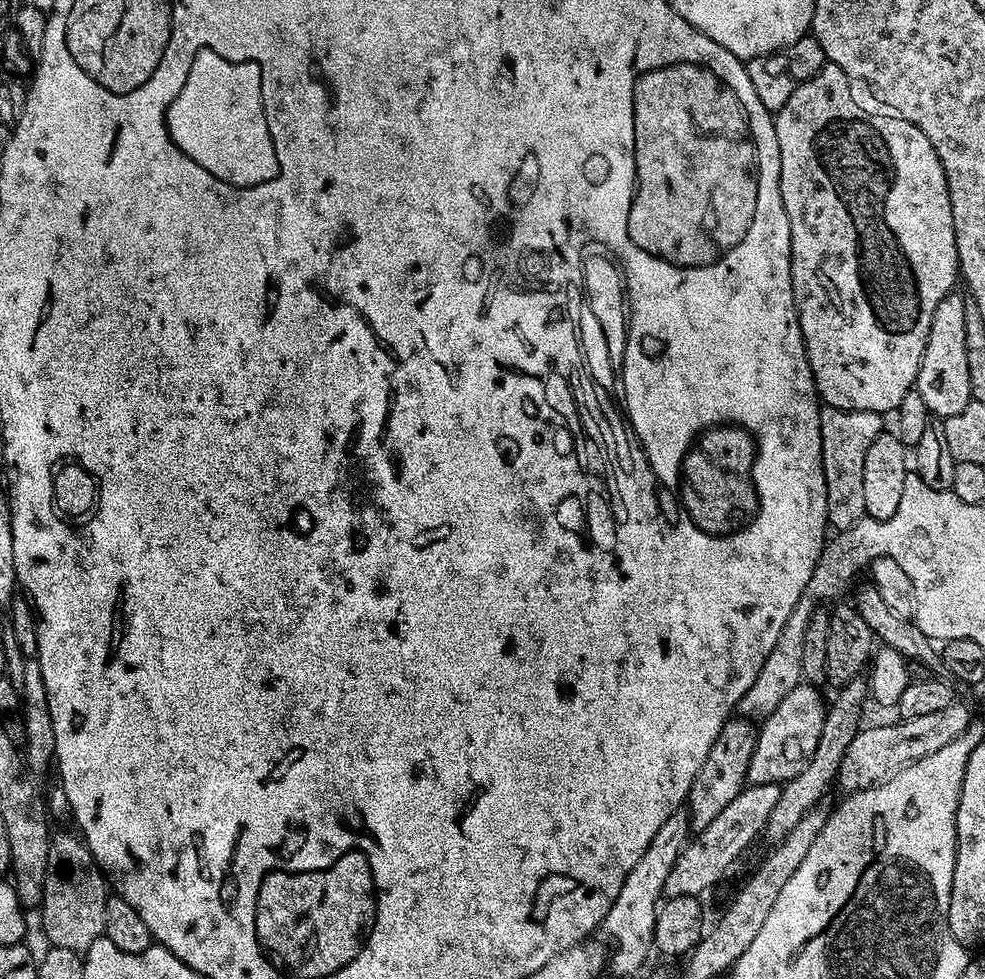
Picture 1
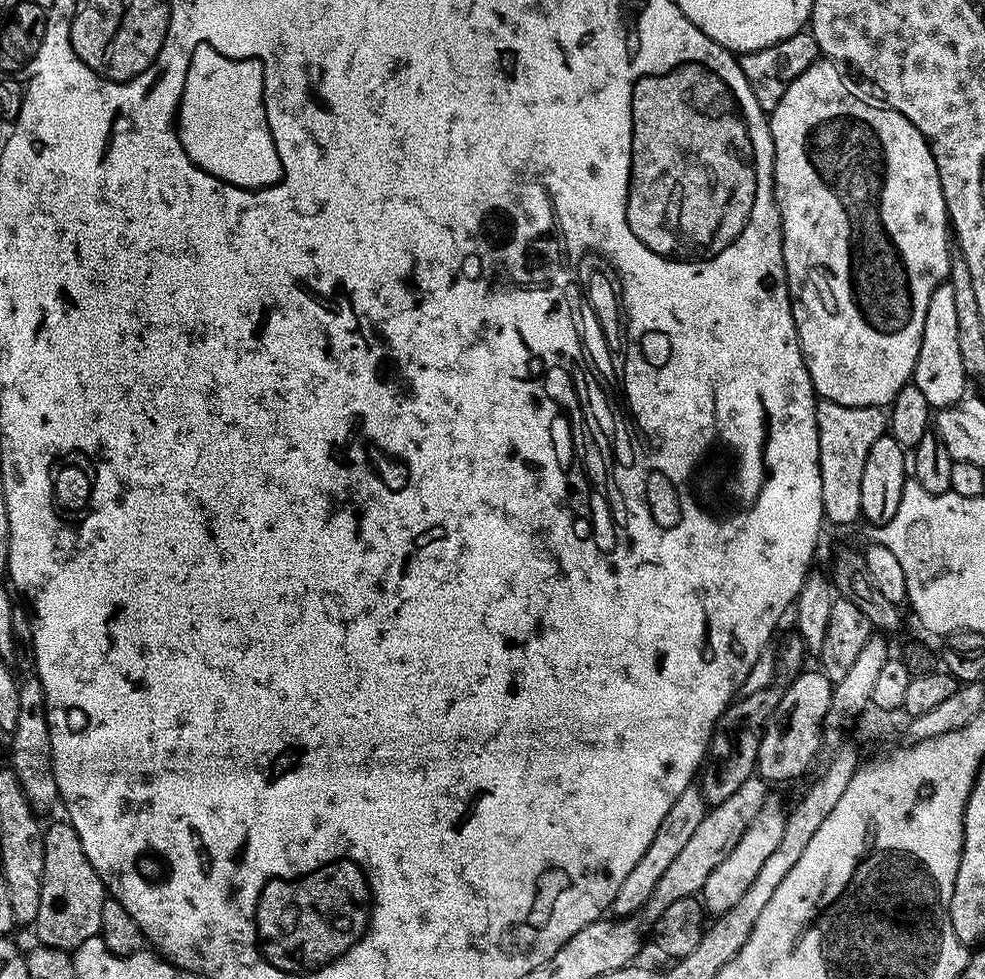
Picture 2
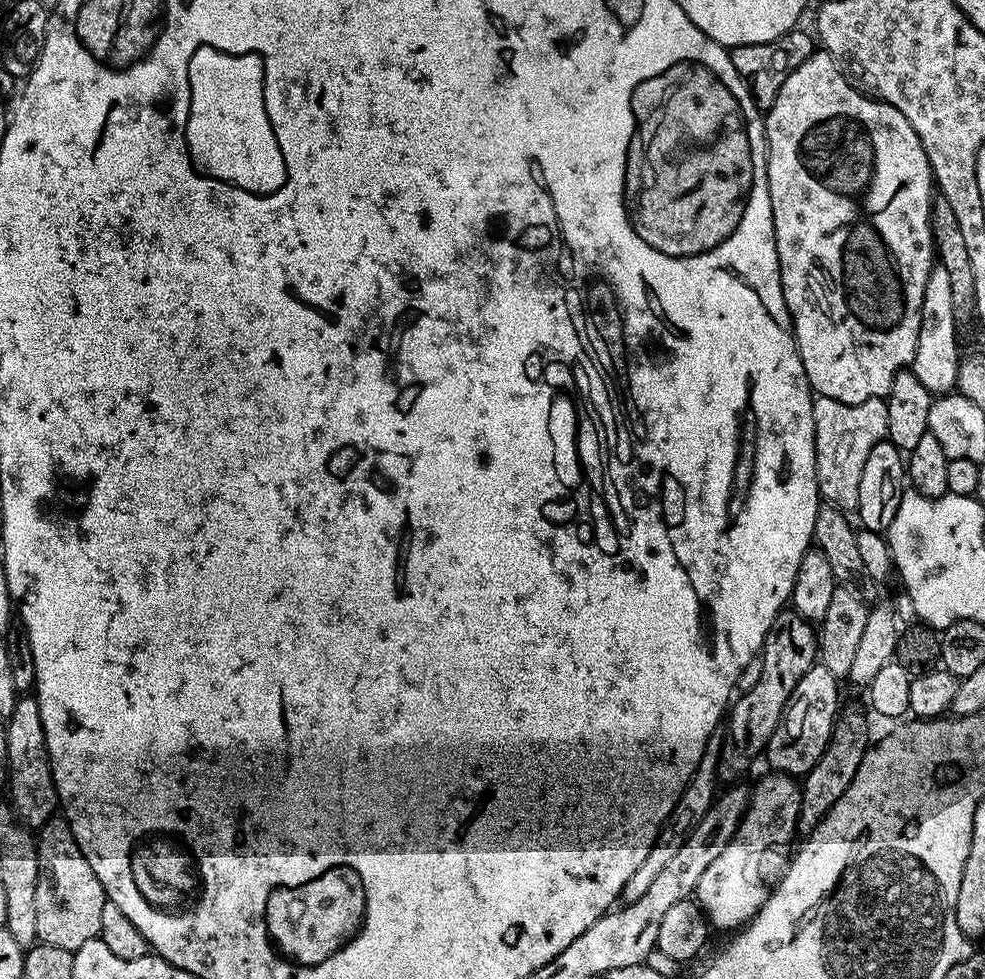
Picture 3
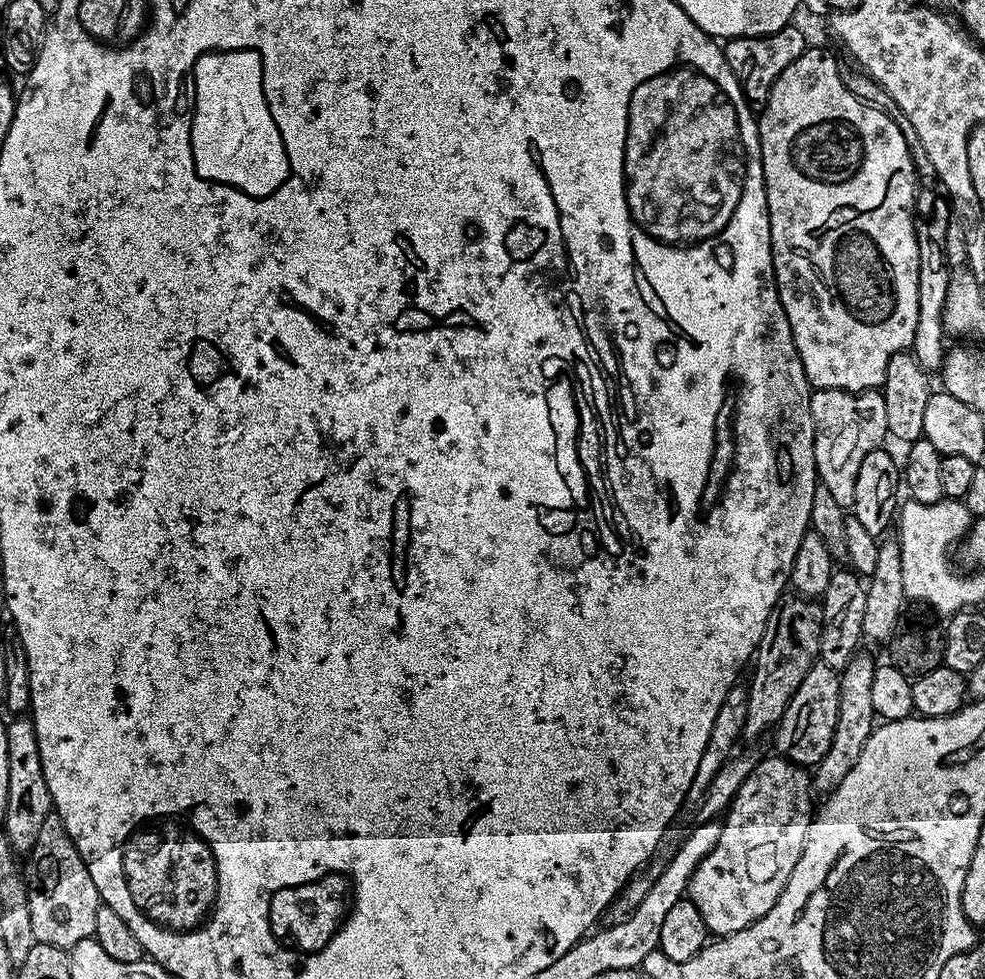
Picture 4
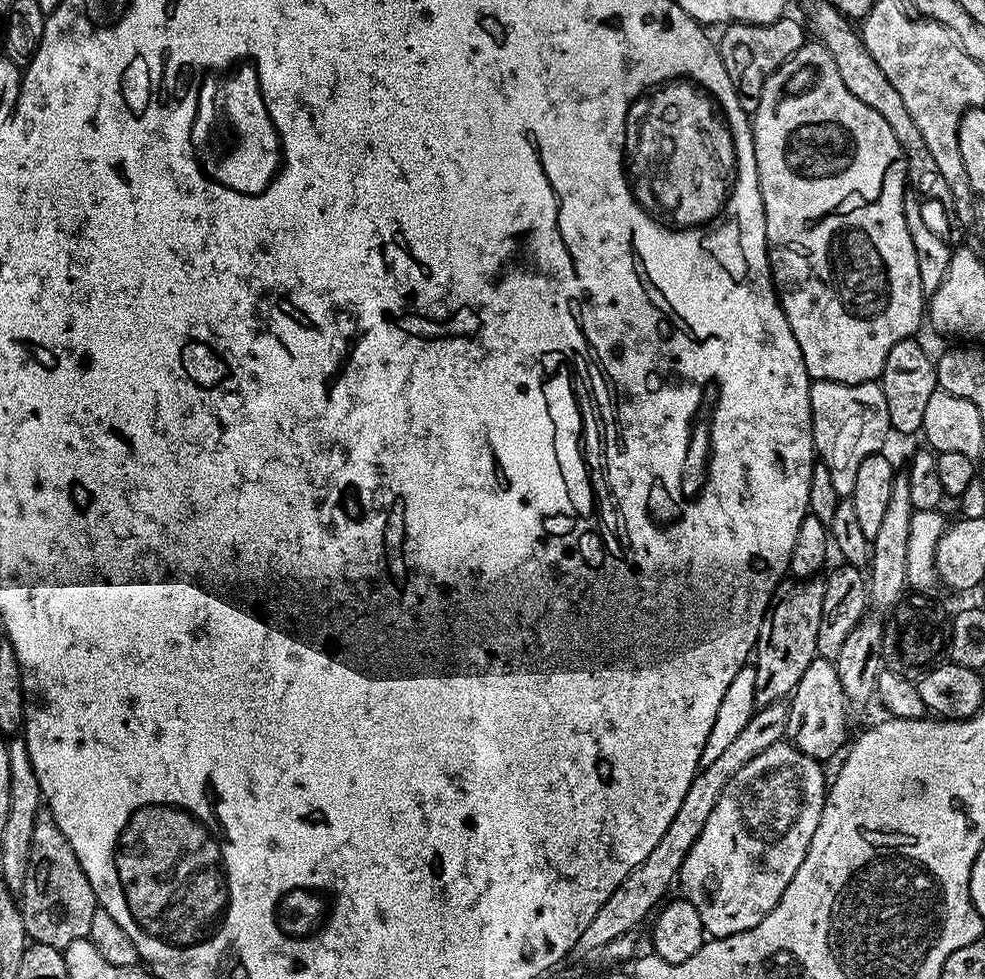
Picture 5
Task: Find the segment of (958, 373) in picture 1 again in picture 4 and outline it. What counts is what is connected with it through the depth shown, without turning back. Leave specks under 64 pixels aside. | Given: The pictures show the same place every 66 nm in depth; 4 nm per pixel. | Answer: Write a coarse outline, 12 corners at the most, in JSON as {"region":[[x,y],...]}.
{"region":[[917,219],[918,330],[911,353],[929,370],[944,362],[953,269],[932,224]]}

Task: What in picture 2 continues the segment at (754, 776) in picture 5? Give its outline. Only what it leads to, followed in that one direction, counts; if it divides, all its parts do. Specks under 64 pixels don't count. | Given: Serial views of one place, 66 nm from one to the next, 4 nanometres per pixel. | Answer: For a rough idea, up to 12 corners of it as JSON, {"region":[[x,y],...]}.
{"region":[[769,795],[738,846],[706,878],[702,903],[726,914],[750,890],[786,830]]}

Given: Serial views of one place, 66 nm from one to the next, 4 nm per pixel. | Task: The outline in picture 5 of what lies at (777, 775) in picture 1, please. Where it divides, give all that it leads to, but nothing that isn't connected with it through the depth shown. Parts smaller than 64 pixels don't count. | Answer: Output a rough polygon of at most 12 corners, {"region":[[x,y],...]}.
{"region":[[835,663],[806,666],[787,739],[828,762],[849,739]]}

